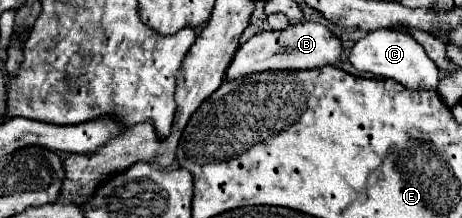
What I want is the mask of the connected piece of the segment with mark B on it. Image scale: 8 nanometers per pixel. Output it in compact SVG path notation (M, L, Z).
M295 23L285 31L261 31L253 35L247 43L239 45L233 61L225 71L223 81L233 81L237 77L247 77L259 71L301 71L301 69L319 69L333 65L343 55L341 39L335 37L329 27L323 23Z

